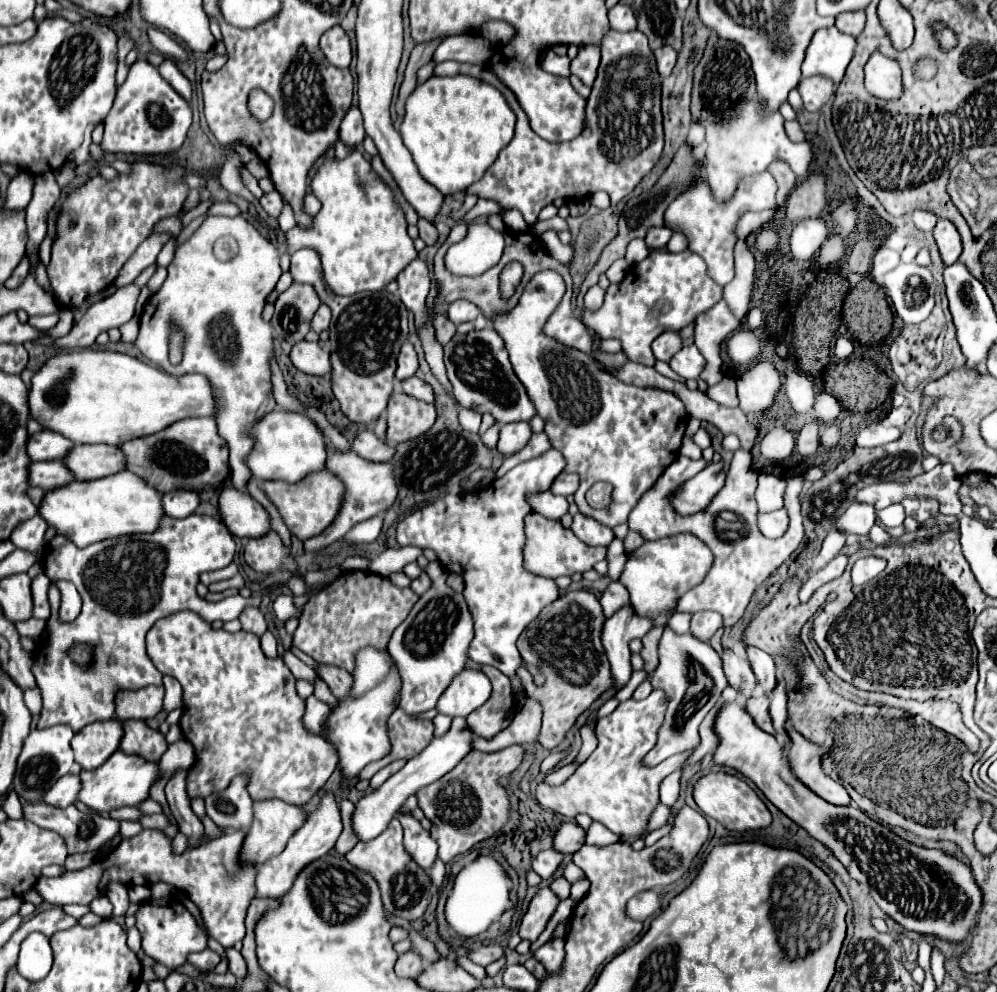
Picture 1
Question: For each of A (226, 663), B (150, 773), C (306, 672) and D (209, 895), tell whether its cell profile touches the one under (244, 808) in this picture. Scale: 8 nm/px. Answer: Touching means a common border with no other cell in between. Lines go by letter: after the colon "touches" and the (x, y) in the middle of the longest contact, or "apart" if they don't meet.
A: touches (229, 784)
B: apart
C: apart
D: touches (234, 828)

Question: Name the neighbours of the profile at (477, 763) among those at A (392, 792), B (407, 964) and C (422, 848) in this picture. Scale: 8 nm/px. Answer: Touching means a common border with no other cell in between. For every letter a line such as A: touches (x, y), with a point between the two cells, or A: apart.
A: touches (446, 773)
B: apart
C: touches (435, 843)

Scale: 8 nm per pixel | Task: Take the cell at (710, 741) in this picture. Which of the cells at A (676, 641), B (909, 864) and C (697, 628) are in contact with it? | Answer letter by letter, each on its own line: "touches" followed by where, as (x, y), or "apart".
A: touches (702, 722)
B: touches (715, 729)
C: apart

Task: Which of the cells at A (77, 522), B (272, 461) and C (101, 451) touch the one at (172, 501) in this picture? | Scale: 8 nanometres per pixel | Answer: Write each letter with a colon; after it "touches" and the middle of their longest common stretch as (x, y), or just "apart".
A: touches (163, 504)
B: apart
C: apart

